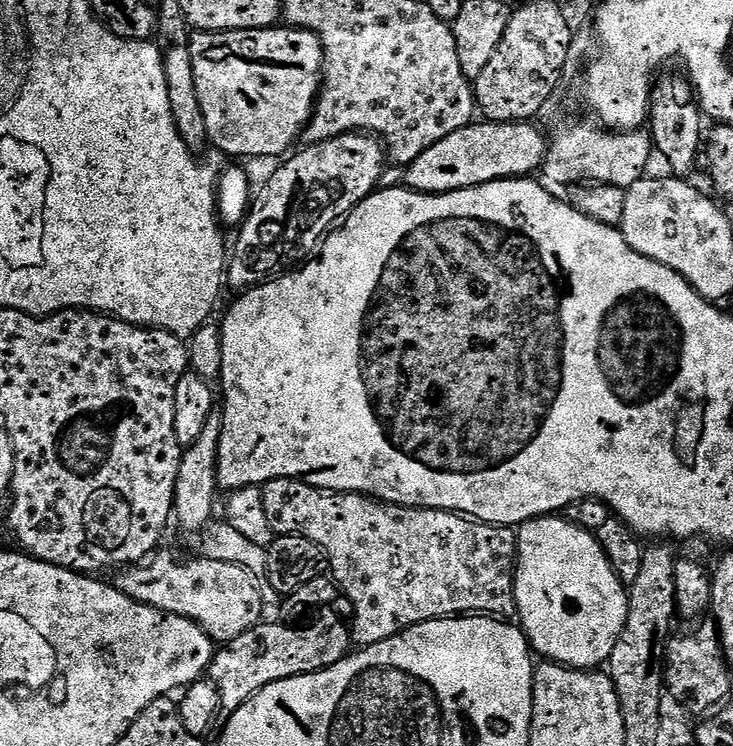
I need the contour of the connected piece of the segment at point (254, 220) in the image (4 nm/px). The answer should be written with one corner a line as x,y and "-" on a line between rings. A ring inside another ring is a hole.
347,132
338,138
330,138
326,142
310,144
301,149
297,156
289,155
283,161
285,164
265,182
260,197
258,192
251,201
243,224
239,225
240,237
236,240
236,249
233,252
231,249
226,264
226,284
229,289
233,288
233,293
243,294
259,284
269,284
315,257
326,237
344,217
379,189
379,179
386,167
386,148
377,137
366,132

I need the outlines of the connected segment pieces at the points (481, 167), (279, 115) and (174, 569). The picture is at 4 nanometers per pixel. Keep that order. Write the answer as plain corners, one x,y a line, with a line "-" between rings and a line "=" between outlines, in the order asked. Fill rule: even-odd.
476,122
462,130
454,130
454,134
434,142
430,150
422,150
422,154
407,165
404,184
414,192
439,194
476,188
495,180
531,177
535,173
532,171
543,165
546,149
545,133
543,136
534,125
532,122
=
273,26
271,28
247,28
241,32
198,32
191,33
190,62
194,66
194,86
198,90
198,102
202,106
202,114
206,118
206,130
210,137
211,147
225,152
228,156
280,156
289,151
295,140
301,139
304,127
312,116
316,106
316,98
320,94
320,82
324,71
324,47
313,32
305,32
303,28
289,28
287,26
=
157,551
147,562
130,564
119,569
115,573
114,587
138,602
149,604
163,612
178,614
182,618
190,618
196,624
200,624
205,634
220,646
234,642
234,638
238,638
238,634
246,634
246,630
250,630
255,624
259,624
265,619
264,593
261,592
255,579
245,568
234,566
230,562
214,562
203,558
179,560
174,553
164,551

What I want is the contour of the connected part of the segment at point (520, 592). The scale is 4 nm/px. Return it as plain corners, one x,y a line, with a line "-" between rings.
563,515
539,516
519,525
516,537
516,616
537,657
568,668
596,670
607,665
626,626
628,594
614,574
600,541

